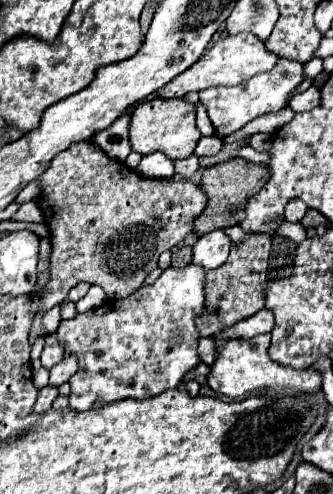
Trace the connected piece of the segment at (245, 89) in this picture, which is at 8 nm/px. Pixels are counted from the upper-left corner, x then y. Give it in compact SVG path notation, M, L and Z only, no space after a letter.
M280 58L280 66L272 68L272 72L262 72L246 80L244 84L238 86L216 86L216 88L206 88L200 92L200 100L204 102L208 116L216 128L216 136L224 138L242 126L246 126L250 120L268 114L268 112L278 112L288 104L290 94L298 84L304 80L304 66L300 66L294 60L284 60Z

